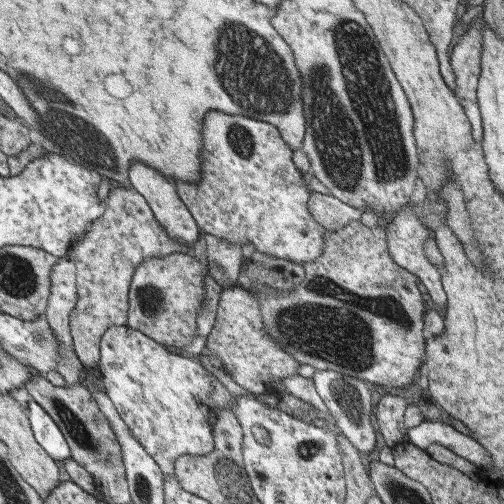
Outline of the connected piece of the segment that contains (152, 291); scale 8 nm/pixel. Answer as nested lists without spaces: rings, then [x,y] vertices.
[[[173,253],[159,258],[146,258],[136,266],[128,288],[128,322],[125,326],[141,331],[166,347],[180,348],[190,344],[196,335],[195,316],[197,316],[197,312],[201,308],[201,300],[203,300],[203,274],[208,271],[206,268],[202,272],[201,264],[195,260],[192,254],[188,253]]]

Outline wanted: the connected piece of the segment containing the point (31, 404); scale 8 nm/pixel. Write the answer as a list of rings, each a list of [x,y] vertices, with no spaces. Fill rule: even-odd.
[[[30,399],[26,407],[28,421],[31,423],[36,441],[53,459],[67,460],[70,457],[70,450],[55,421],[51,420],[44,407],[39,406],[33,399]]]

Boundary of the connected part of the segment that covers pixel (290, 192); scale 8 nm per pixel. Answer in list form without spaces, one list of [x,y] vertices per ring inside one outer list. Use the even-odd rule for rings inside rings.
[[[211,110],[203,116],[201,142],[198,152],[201,160],[201,180],[195,184],[170,181],[199,229],[231,244],[250,242],[257,252],[294,263],[302,264],[320,256],[324,250],[325,228],[317,224],[307,210],[309,190],[301,174],[293,166],[293,152],[289,150],[288,143],[281,137],[277,127],[259,119],[221,114],[217,110]]]

